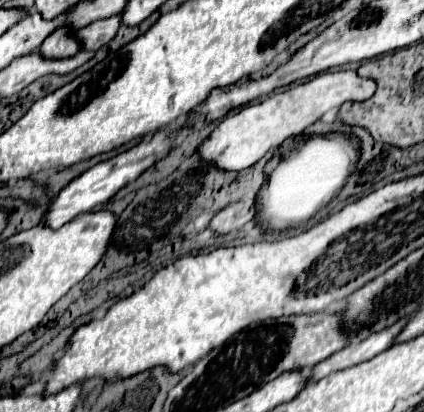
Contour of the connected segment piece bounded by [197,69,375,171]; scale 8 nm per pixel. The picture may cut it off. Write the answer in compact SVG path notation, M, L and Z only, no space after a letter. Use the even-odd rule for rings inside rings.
M351 69L319 73L297 87L291 87L283 93L267 97L257 105L241 109L233 117L225 117L215 127L215 131L197 147L197 155L211 167L215 165L221 171L243 171L255 165L269 149L281 145L287 137L301 135L309 125L319 121L329 109L341 107L345 101L365 101L373 93L375 93L375 81L359 79L359 75Z

